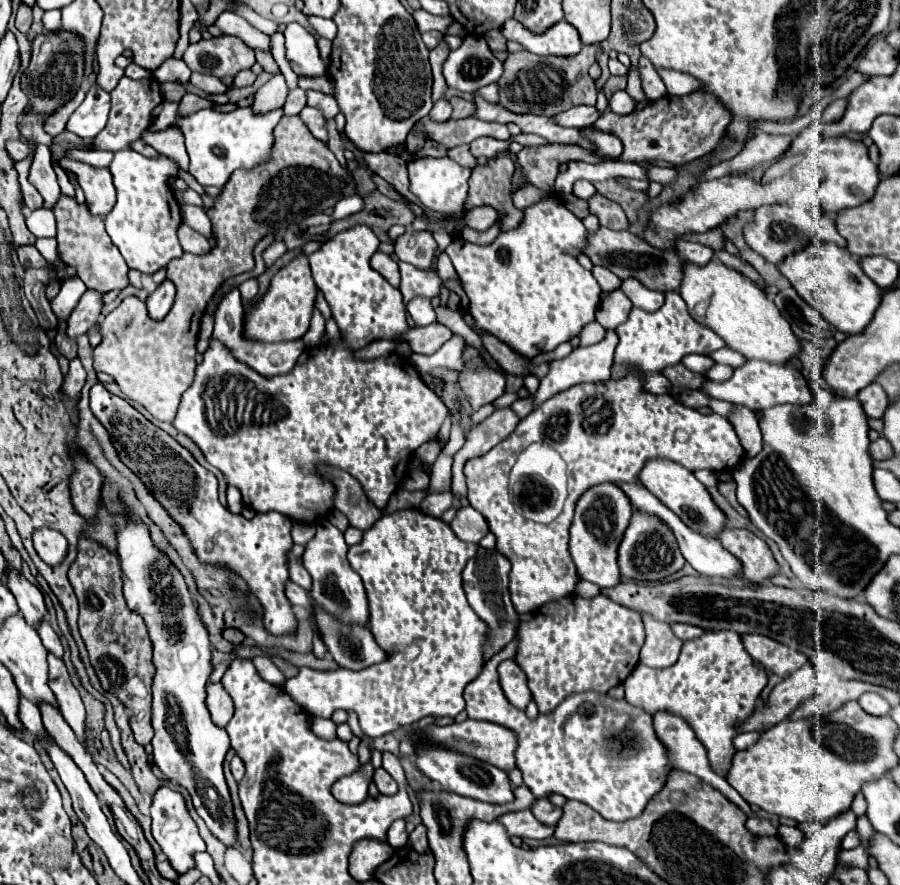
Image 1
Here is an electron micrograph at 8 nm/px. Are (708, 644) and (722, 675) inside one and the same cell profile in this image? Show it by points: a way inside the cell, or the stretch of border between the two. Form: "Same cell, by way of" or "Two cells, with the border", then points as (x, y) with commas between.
Same cell, by way of (723, 662)

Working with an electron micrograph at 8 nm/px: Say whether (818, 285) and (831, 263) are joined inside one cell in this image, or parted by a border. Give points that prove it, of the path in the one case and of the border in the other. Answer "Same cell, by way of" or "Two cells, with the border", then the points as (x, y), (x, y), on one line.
Same cell, by way of (821, 275)

